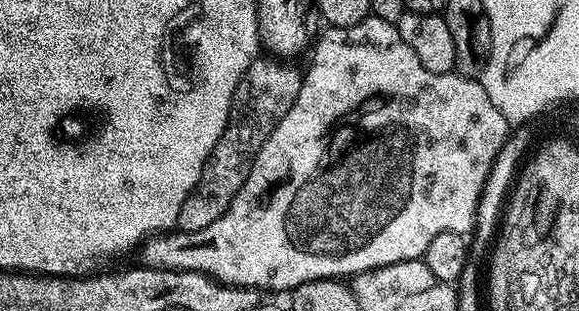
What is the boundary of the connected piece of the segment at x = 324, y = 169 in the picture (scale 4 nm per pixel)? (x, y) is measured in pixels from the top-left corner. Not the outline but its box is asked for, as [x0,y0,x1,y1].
[139,17,511,293]

